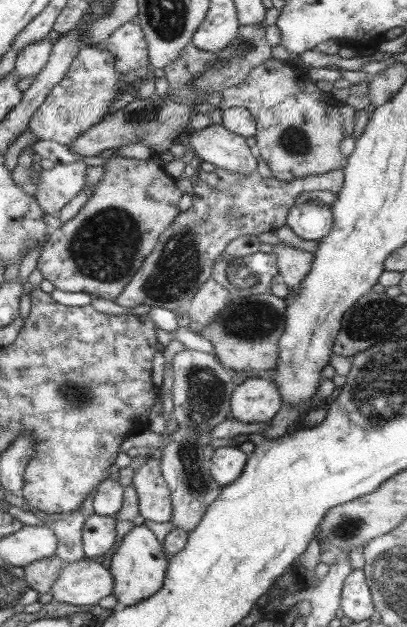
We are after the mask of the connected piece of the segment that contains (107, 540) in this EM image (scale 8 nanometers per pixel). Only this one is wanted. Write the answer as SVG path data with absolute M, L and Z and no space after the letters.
M92 514L82 529L84 553L88 560L100 560L111 554L117 539L116 518Z

